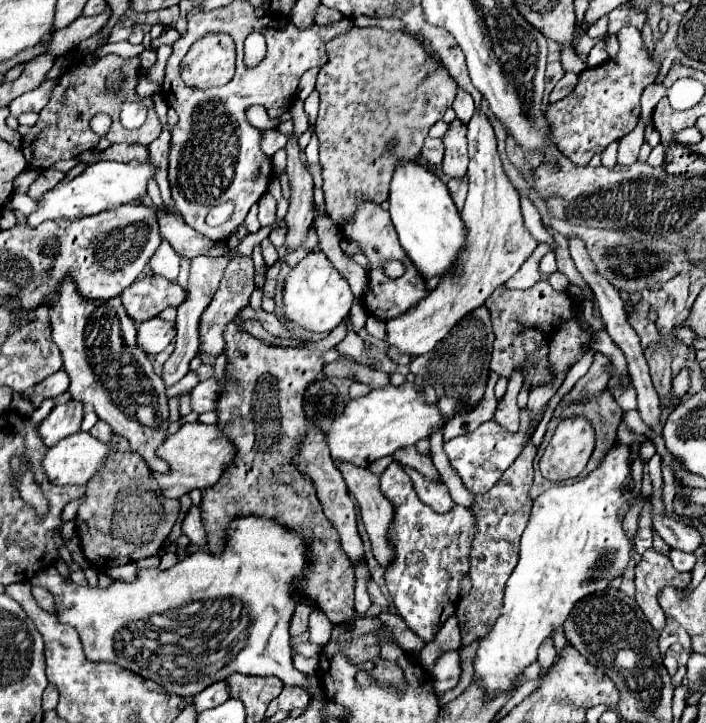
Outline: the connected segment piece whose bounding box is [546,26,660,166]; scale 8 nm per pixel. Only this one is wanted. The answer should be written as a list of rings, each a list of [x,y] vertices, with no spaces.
[[[624,26],[618,32],[618,42],[620,50],[614,58],[608,58],[596,68],[584,70],[578,86],[546,110],[548,122],[552,122],[554,144],[578,166],[588,164],[594,154],[600,154],[610,142],[620,140],[636,128],[640,118],[640,94],[660,74],[660,64],[652,60],[638,28]]]

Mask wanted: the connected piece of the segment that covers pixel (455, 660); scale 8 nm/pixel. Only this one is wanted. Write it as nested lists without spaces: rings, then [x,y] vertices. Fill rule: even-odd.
[[[458,650],[442,652],[440,658],[436,658],[430,674],[432,674],[432,684],[434,684],[436,694],[442,694],[442,692],[454,688],[460,680],[460,674],[462,674]]]

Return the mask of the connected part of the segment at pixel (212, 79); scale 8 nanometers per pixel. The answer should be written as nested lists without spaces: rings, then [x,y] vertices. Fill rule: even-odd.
[[[212,32],[196,40],[182,60],[182,72],[187,86],[207,89],[224,86],[234,76],[236,48],[228,34]]]

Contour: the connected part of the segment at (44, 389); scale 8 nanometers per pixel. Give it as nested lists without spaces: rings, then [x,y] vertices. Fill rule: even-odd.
[[[58,370],[56,374],[48,376],[44,382],[34,386],[34,390],[28,396],[28,400],[30,400],[30,404],[34,408],[38,408],[44,398],[56,398],[56,396],[60,396],[66,390],[68,390],[68,374],[64,370]]]

